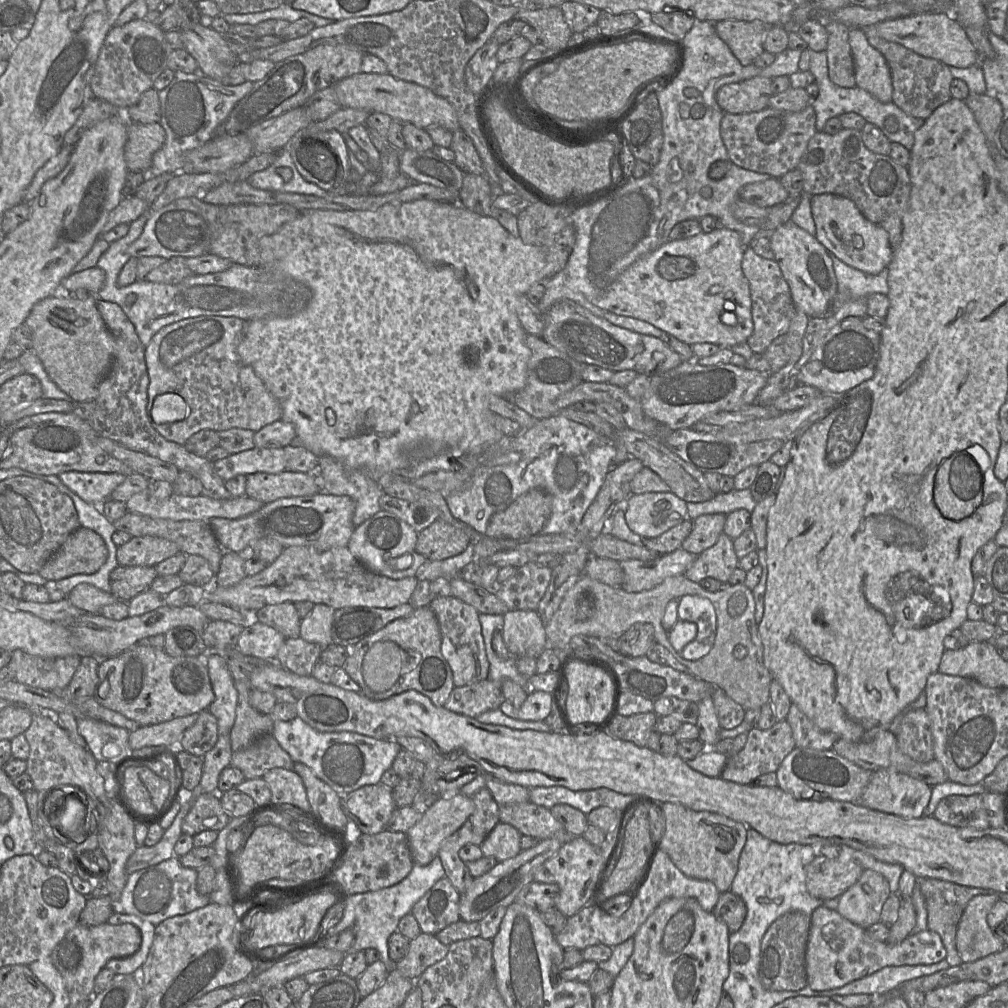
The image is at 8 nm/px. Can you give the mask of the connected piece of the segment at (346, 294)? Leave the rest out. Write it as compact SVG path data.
M419 199L408 202L387 203L376 210L351 210L336 211L313 209L302 211L294 220L283 225L277 232L264 236L259 241L259 251L261 258L261 267L271 271L277 271L282 275L307 286L311 291L311 298L307 306L296 314L288 316L273 316L268 318L251 320L247 323L245 334L238 346L238 354L241 361L253 368L256 375L263 381L266 388L279 401L282 408L281 419L291 423L298 437L301 438L303 446L314 453L316 456L328 455L340 461L349 470L361 470L368 474L375 482L387 473L401 473L412 465L421 461L430 459L434 456L445 454L452 461L452 467L448 470L437 470L424 474L413 480L421 488L440 492L445 498L450 494L460 490L473 477L474 473L481 467L495 465L511 465L519 462L521 455L517 451L509 449L509 437L505 436L500 430L493 425L493 411L489 407L489 397L496 395L509 398L514 393L522 390L527 383L527 364L531 357L531 350L525 342L526 331L521 325L516 312L518 297L525 295L532 285L545 281L545 252L539 246L525 244L520 237L512 236L496 219L491 216L482 216L460 204L451 204L435 200Z

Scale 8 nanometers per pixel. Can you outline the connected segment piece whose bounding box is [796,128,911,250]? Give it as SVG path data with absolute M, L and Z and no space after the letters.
M843 128L834 135L817 131L809 140L796 169L802 175L803 194L831 193L849 198L866 219L888 232L893 250L898 247L902 239L903 217L909 207L909 173L889 155L870 151L864 145L861 131Z

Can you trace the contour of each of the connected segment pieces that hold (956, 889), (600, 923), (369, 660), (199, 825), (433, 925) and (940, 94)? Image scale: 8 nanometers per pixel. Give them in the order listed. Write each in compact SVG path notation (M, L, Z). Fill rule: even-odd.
M934 878L919 879L918 886L925 900L928 929L936 932L940 936L946 950L945 959L948 965L951 967L960 965L962 960L956 949L956 933L962 914L968 902L973 897L978 895L989 895L993 893L993 891L983 888L962 886L949 881Z
M661 849L656 854L648 878L629 908L621 908L616 914L607 913L593 904L583 907L575 915L568 917L565 928L555 936L564 949L576 948L583 951L589 946L603 944L614 948L634 937L638 928L663 901L671 898L693 898L706 912L712 912L720 892L710 881L698 880L684 875Z
M429 607L415 609L409 616L388 623L349 649L343 669L361 688L362 694L373 701L382 701L408 690L427 696L436 706L444 707L454 689L453 672L441 652L441 631L435 613Z
M218 793L199 794L183 820L183 833L194 836L206 830L222 830L231 820Z
M447 877L438 880L412 908L421 931L436 935L459 921L460 895Z
M866 28L866 36L869 44L886 59L893 84L892 102L906 114L926 120L935 109L952 98L950 86L954 77L949 66L938 60L922 57L901 44L884 40L873 29Z

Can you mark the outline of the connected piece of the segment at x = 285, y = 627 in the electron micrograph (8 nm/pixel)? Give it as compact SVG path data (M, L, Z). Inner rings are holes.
M293 602L266 605L254 613L246 614L249 615L249 619L276 629L286 639L300 637L301 619Z

